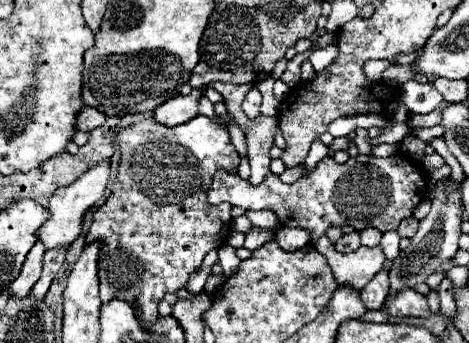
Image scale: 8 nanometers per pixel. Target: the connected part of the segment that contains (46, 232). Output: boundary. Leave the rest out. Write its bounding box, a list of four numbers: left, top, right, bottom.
[38,159,110,249]

